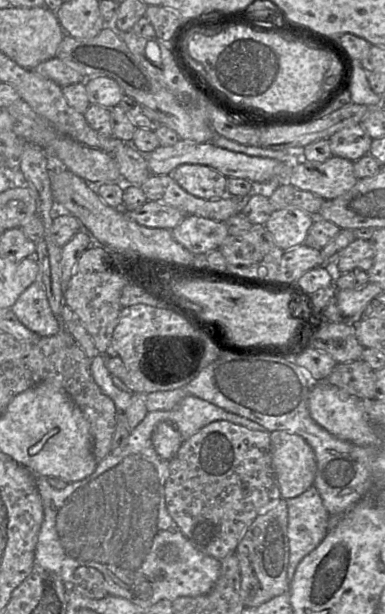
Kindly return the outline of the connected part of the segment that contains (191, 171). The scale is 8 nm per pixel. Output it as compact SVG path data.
M182 164L169 175L193 196L216 200L227 195L227 177L211 167L201 164Z

